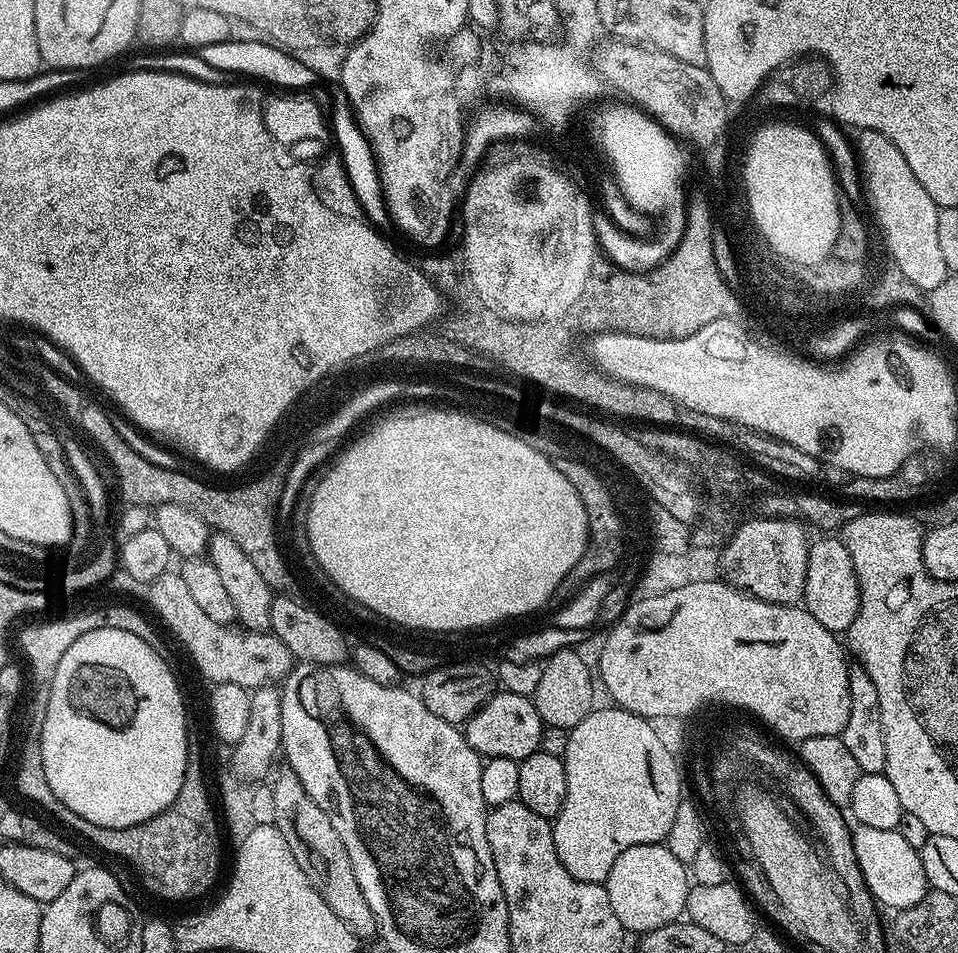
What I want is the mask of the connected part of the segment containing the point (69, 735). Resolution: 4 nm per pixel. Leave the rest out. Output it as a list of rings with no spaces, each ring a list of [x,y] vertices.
[[[92,629],[83,634],[57,662],[57,668],[50,675],[50,692],[48,700],[42,705],[46,710],[45,722],[42,723],[40,745],[42,746],[42,766],[46,766],[46,782],[50,782],[50,790],[64,803],[67,808],[74,810],[86,822],[94,822],[100,827],[130,827],[136,823],[144,823],[155,815],[166,810],[182,789],[182,782],[187,770],[188,762],[188,712],[184,709],[184,696],[180,693],[180,684],[172,673],[170,665],[164,661],[165,657],[156,652],[137,634],[127,633],[126,630]]]

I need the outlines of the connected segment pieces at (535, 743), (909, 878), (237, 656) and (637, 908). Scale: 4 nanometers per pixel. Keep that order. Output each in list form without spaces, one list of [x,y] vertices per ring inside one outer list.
[[[500,690],[488,697],[485,704],[463,725],[462,731],[470,746],[481,757],[497,756],[519,762],[539,749],[544,727],[536,705],[529,697]]]
[[[856,824],[852,828],[854,854],[858,854],[858,866],[862,866],[862,874],[866,878],[866,886],[870,890],[877,905],[884,904],[891,910],[918,906],[928,891],[926,870],[922,870],[922,858],[919,851],[906,838],[902,838],[899,830],[877,830],[874,826]]]
[[[169,570],[157,578],[147,589],[148,600],[154,611],[160,615],[160,620],[184,643],[190,659],[196,663],[196,668],[212,680],[213,685],[233,684],[249,690],[264,687],[265,684],[283,681],[292,671],[294,658],[290,650],[271,631],[254,632],[240,626],[219,624],[211,619],[194,602],[193,595],[186,588],[183,578],[175,571]]]
[[[663,843],[630,846],[630,850],[622,850],[614,866],[610,866],[606,887],[618,922],[622,922],[629,933],[643,934],[672,924],[685,915],[690,872]]]

